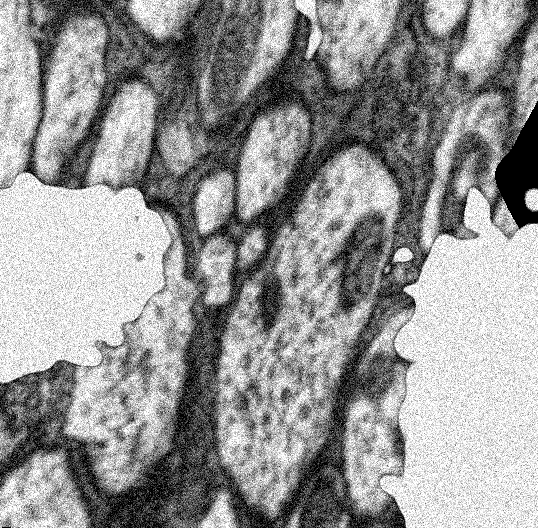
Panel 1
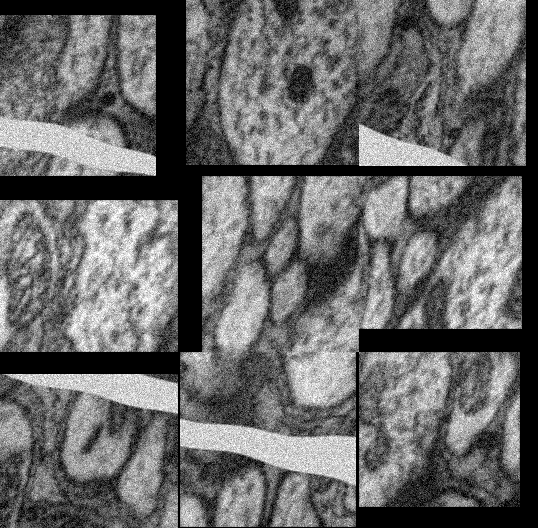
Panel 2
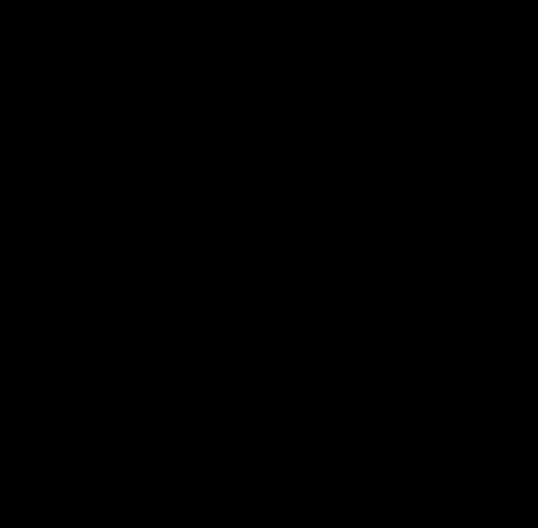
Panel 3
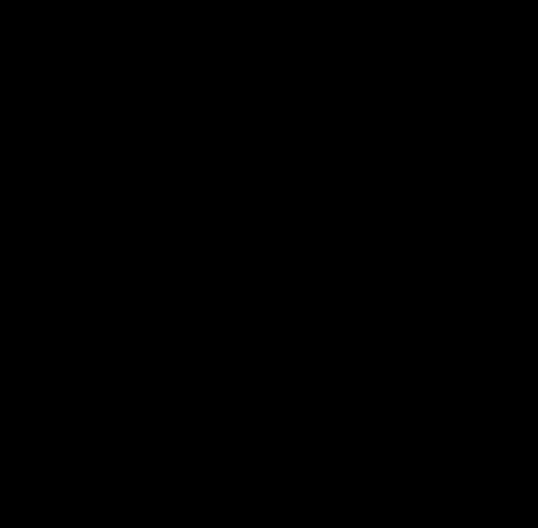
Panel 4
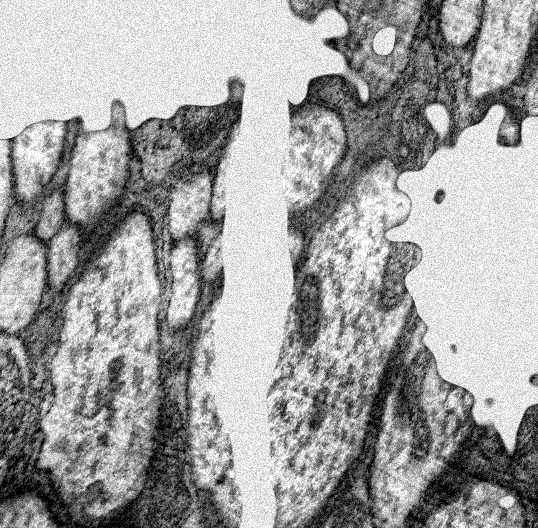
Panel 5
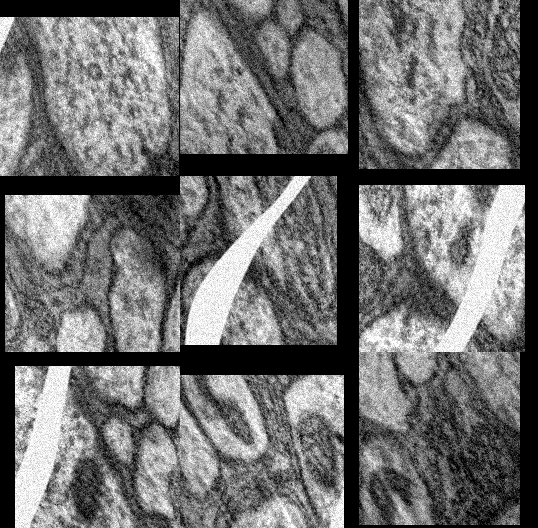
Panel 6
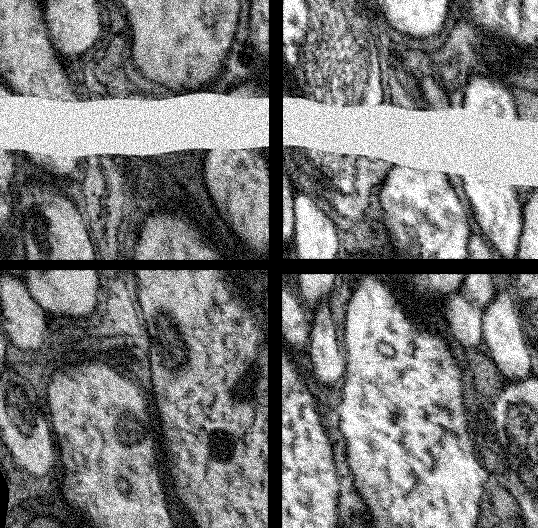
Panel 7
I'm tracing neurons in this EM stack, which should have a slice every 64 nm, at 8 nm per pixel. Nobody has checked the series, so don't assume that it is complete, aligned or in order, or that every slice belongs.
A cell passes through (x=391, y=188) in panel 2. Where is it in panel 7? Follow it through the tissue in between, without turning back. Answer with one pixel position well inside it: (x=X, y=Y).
(x=315, y=246)

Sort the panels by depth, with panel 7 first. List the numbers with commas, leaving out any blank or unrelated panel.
7, 2, 5, 6, 1

